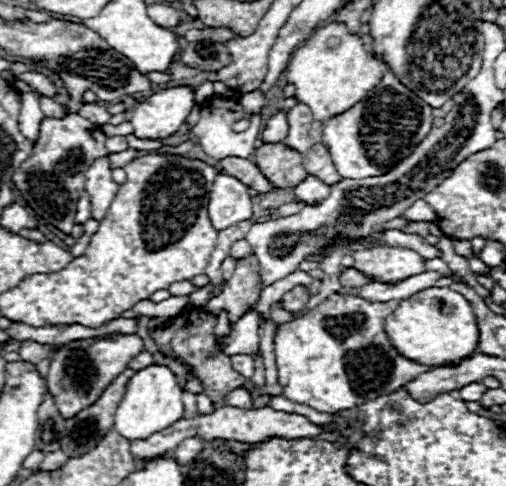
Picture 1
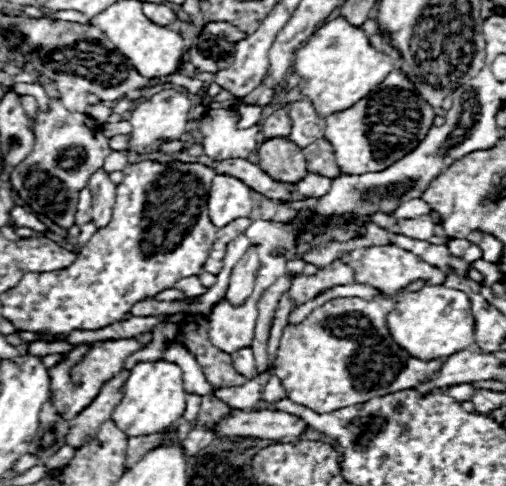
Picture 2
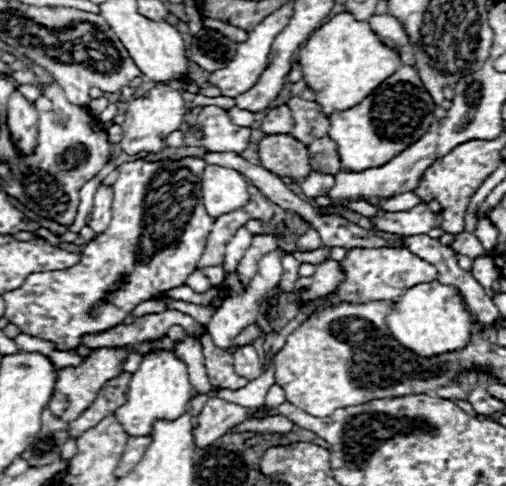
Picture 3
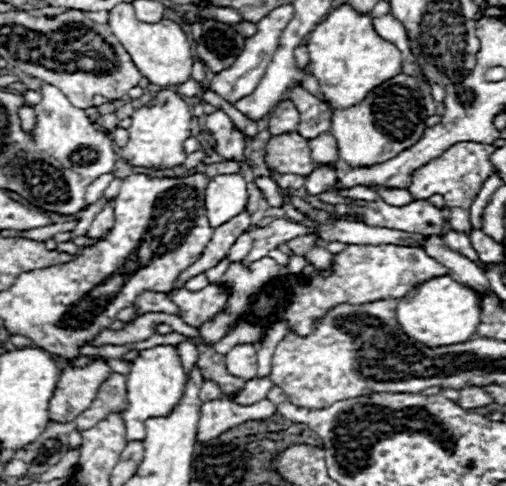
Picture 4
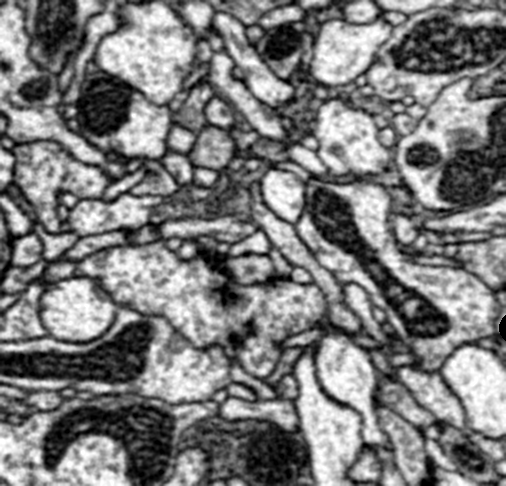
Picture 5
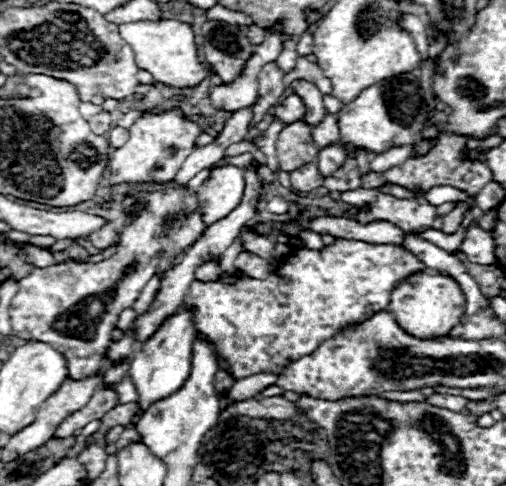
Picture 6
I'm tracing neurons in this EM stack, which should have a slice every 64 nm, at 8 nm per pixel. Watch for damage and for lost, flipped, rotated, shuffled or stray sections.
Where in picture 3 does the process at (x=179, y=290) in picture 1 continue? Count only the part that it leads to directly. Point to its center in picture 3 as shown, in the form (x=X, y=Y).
(x=200, y=282)

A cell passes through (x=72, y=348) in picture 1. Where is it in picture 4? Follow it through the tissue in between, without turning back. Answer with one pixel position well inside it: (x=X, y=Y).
(x=77, y=388)

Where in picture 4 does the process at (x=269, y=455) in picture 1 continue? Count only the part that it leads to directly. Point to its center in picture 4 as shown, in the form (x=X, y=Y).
(x=303, y=466)

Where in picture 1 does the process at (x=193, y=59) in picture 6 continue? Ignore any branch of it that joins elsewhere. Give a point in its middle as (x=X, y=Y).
(x=124, y=24)

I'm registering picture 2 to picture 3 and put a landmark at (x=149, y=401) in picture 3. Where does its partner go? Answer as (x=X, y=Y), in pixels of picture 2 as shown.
(x=146, y=400)

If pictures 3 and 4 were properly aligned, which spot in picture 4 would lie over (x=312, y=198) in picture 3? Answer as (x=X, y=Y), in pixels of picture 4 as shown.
(x=311, y=198)

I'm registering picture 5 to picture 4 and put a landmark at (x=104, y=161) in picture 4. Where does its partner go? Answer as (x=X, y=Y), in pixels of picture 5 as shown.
(x=404, y=161)

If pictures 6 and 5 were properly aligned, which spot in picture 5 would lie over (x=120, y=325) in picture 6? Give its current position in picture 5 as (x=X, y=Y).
(x=385, y=325)

